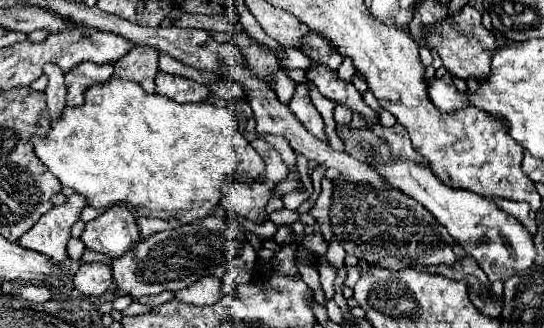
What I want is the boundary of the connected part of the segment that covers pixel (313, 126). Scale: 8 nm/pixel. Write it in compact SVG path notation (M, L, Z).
M304 83L296 85L296 93L294 93L292 101L290 101L290 109L294 111L294 115L298 117L298 121L306 127L306 131L310 135L314 135L320 141L328 143L328 135L324 131L324 119L316 111L314 103L310 101L310 93L308 93L308 87Z

